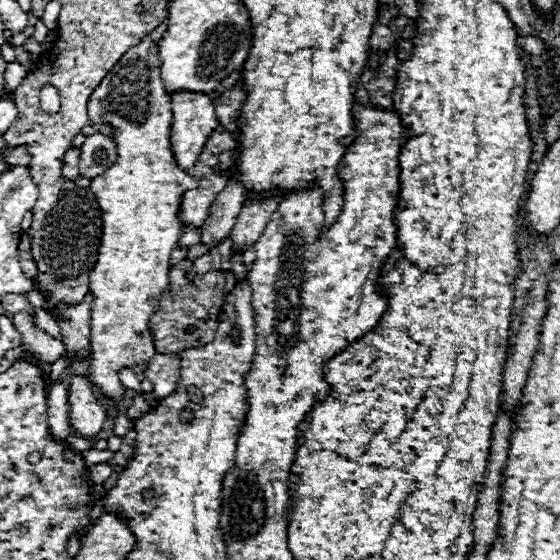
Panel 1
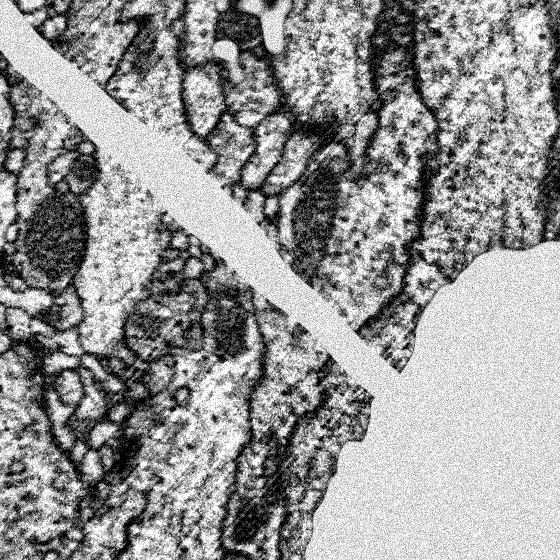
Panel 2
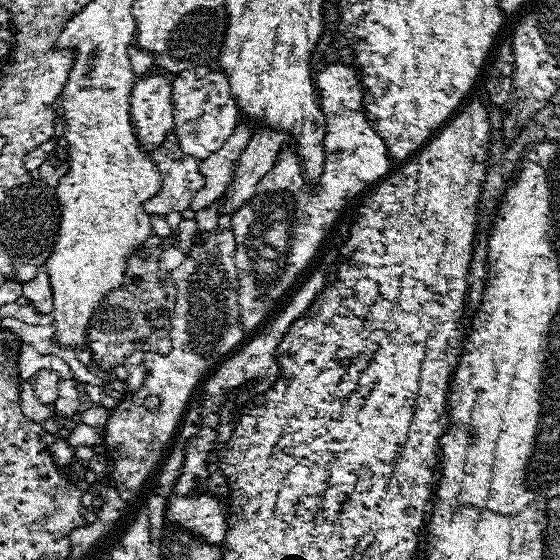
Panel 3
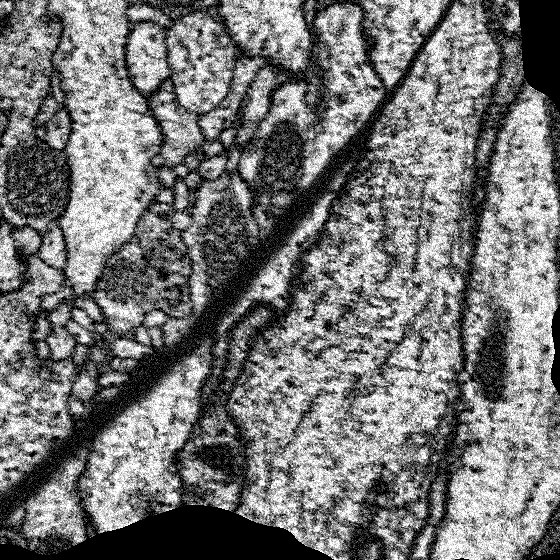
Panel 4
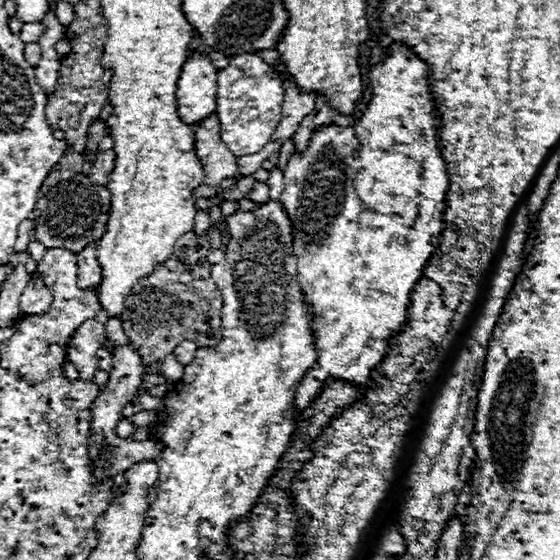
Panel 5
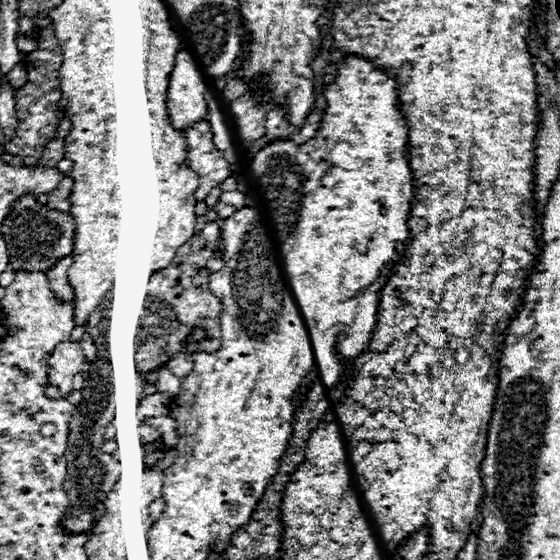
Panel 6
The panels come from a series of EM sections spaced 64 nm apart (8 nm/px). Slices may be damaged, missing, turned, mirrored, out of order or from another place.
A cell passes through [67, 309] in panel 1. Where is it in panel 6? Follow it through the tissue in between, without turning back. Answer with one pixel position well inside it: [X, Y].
[59, 277]

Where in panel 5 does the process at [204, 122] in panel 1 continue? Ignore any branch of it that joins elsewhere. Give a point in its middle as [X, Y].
[196, 90]

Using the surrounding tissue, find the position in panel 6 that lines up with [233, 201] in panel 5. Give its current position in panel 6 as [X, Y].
[232, 209]

